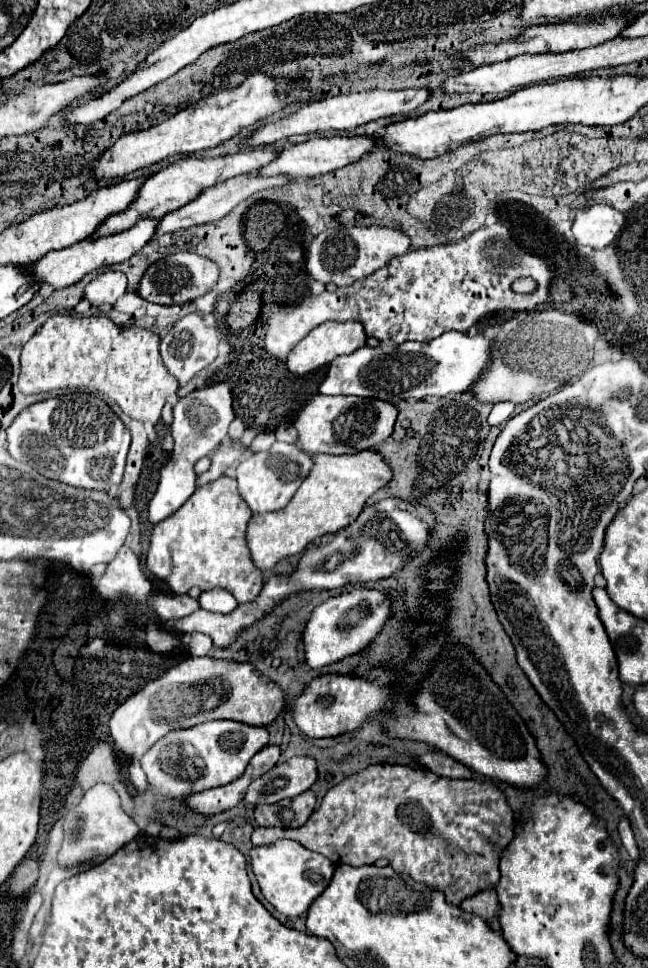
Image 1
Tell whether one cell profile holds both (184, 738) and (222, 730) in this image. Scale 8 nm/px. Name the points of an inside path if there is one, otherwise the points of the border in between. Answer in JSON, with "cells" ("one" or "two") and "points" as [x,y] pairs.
{"cells":"one","points":[[203,729]]}

